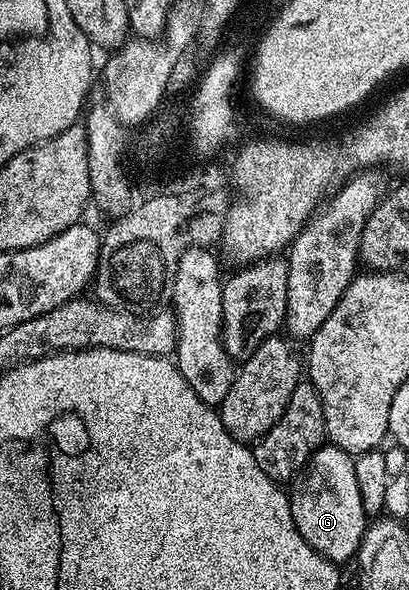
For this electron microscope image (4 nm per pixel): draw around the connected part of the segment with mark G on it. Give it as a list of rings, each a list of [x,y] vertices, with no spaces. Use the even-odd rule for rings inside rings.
[[[326,443],[313,453],[309,464],[296,478],[292,486],[294,489],[291,489],[291,515],[295,519],[295,527],[299,527],[299,535],[334,563],[352,562],[356,558],[367,528],[354,458],[354,454],[343,451],[338,445]]]

